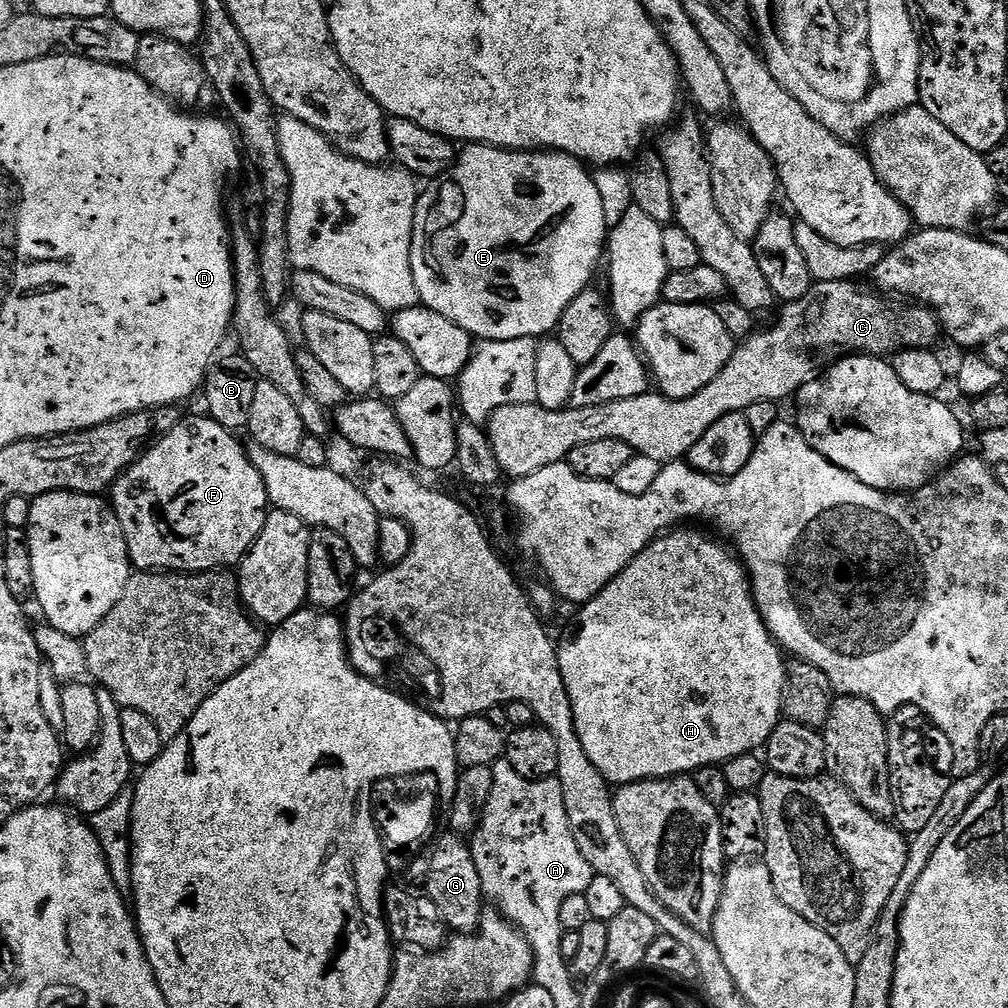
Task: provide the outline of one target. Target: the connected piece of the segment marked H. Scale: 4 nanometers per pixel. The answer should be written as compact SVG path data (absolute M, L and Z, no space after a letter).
M684 526L659 536L650 546L646 546L646 550L642 550L642 554L638 554L638 558L634 558L634 562L630 562L618 578L611 580L593 600L577 611L580 613L576 616L576 629L558 644L558 666L562 670L562 682L566 682L566 694L570 694L570 706L577 714L596 712L598 719L612 720L608 728L612 735L612 756L595 757L598 770L612 786L695 774L698 769L711 764L722 766L730 758L738 758L738 754L763 749L782 719L786 656L768 633L768 627L764 625L764 619L752 600L752 581L748 579L748 570L723 543L715 544L711 535L703 536L695 530L700 531Z

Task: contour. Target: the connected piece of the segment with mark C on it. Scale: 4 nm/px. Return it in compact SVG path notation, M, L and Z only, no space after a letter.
M839 280L838 282L816 282L812 289L797 300L789 300L779 309L780 317L773 328L765 332L753 331L733 351L730 362L698 394L685 400L672 400L660 395L659 391L650 390L638 398L622 398L618 402L595 404L585 408L566 407L555 412L546 410L538 403L515 404L502 406L496 410L486 425L490 442L494 446L494 454L498 458L501 473L508 478L519 478L526 474L535 474L545 466L563 464L568 459L574 446L582 446L586 442L602 442L603 440L621 440L630 446L637 456L654 458L654 462L666 465L673 460L684 460L690 446L718 422L718 418L726 418L726 414L745 412L754 402L784 402L784 399L795 397L803 384L809 384L821 375L829 366L845 356L878 356L891 357L903 348L932 348L935 340L942 336L942 329L935 312L925 308L923 304L905 302L900 298L889 298L871 287L863 288L863 283L856 280Z

